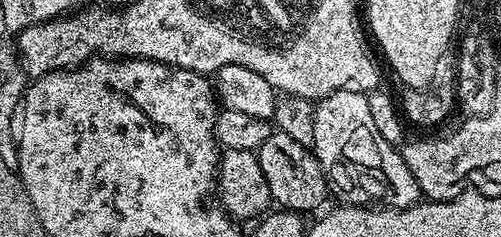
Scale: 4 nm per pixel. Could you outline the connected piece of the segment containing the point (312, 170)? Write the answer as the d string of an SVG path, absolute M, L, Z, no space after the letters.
M273 131L266 143L260 145L256 158L262 165L262 175L266 175L266 187L270 187L273 202L281 210L308 215L311 209L318 208L327 199L330 182L318 163L315 152L290 135Z

